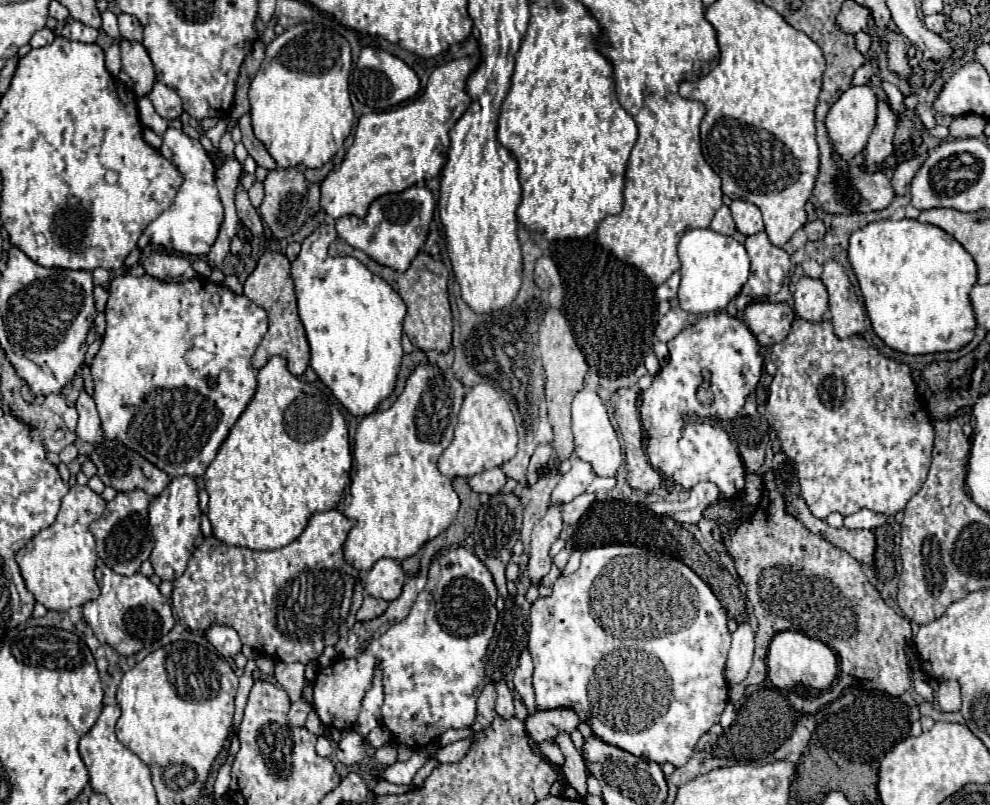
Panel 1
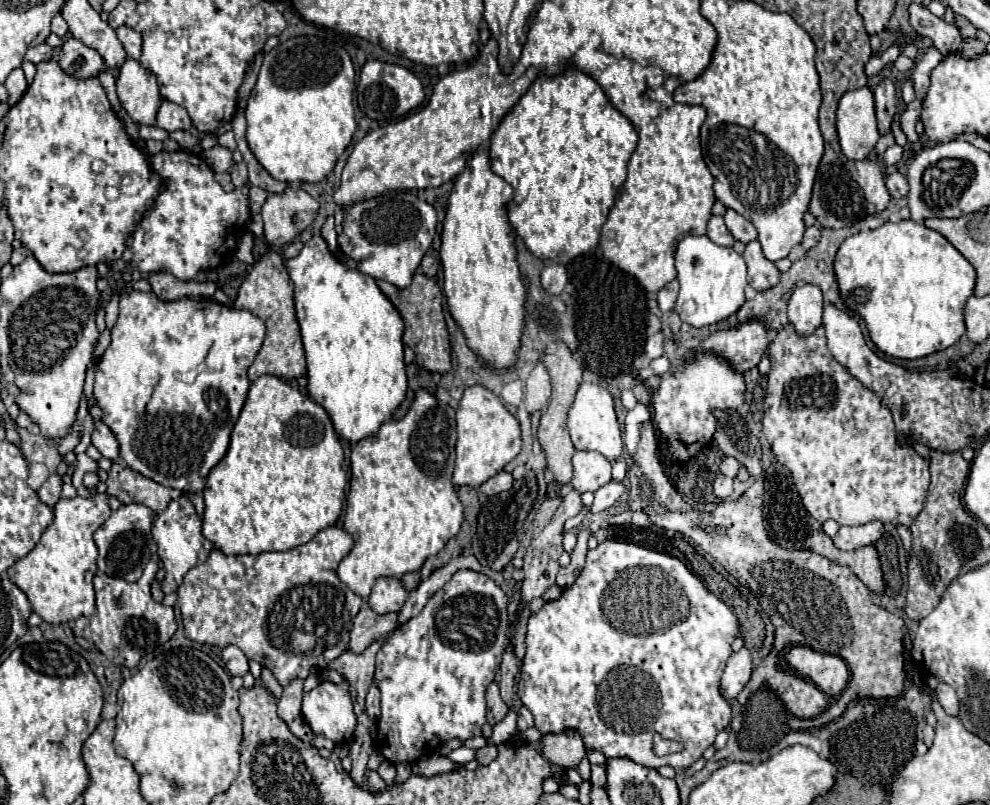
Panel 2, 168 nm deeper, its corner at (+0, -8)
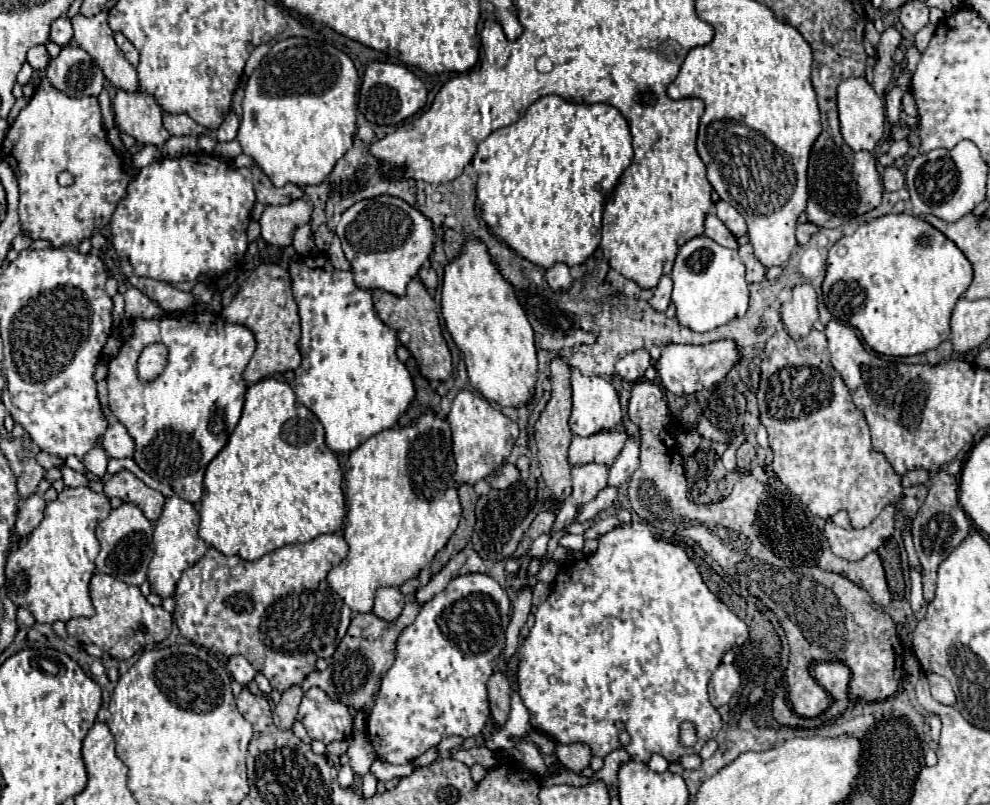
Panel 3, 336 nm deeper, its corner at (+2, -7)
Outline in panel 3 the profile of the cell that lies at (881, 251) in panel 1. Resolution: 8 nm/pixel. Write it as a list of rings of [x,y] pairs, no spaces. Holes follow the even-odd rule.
[[[889,213],[859,225],[853,235],[841,237],[829,249],[823,299],[831,315],[859,329],[865,343],[873,351],[889,357],[907,357],[935,349],[939,343],[949,339],[951,311],[957,299],[971,285],[971,279],[971,263],[951,239],[947,239],[941,231],[937,231],[921,217]]]

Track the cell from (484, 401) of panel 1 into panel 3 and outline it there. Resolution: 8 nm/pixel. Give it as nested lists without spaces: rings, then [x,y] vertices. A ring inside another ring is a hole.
[[[461,391],[453,399],[451,411],[447,415],[451,433],[453,433],[453,457],[457,463],[455,481],[457,483],[469,483],[473,485],[479,479],[485,479],[489,473],[493,473],[511,453],[519,427],[515,421],[505,417],[499,409],[491,407],[491,403],[471,391]]]

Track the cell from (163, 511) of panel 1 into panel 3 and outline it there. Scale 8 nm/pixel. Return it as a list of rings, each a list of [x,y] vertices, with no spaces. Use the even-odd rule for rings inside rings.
[[[167,497],[167,499],[161,517],[155,523],[155,533],[153,533],[155,555],[149,563],[149,573],[147,573],[151,583],[151,593],[159,595],[161,599],[173,597],[181,573],[191,565],[195,565],[207,551],[207,543],[197,535],[199,513],[195,511],[195,507],[189,501],[183,501],[179,497]],[[167,499],[175,499],[175,503],[167,503]]]

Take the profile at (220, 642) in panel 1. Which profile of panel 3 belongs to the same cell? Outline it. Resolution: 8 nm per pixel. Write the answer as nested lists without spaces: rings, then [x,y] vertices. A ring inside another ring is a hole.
[[[243,655],[231,657],[229,663],[227,663],[227,667],[229,667],[233,679],[235,679],[239,685],[243,685],[243,687],[247,687],[249,681],[253,681],[253,677],[257,675],[257,671],[251,667],[251,663],[249,663]]]

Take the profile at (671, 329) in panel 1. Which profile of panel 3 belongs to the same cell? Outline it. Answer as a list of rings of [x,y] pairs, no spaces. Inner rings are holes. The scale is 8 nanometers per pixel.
[[[637,349],[633,351],[631,355],[623,357],[621,361],[617,361],[615,365],[615,373],[623,379],[623,381],[639,381],[643,379],[647,367],[651,367],[651,357],[649,357],[649,351],[647,349]]]

